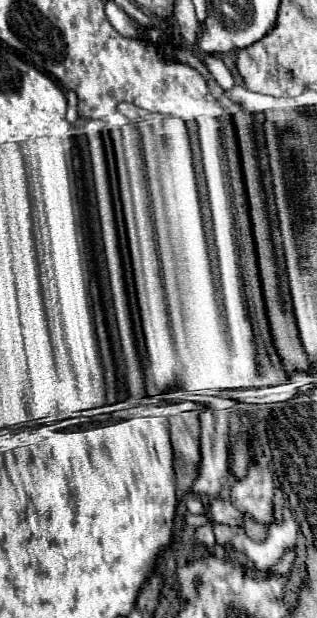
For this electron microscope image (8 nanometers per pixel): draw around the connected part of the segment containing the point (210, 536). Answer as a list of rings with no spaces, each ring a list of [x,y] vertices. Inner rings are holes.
[[[211,524],[199,526],[199,528],[195,530],[195,538],[197,538],[197,542],[205,544],[207,548],[213,548],[213,546],[215,546],[215,534],[213,534],[213,526],[211,526]]]

